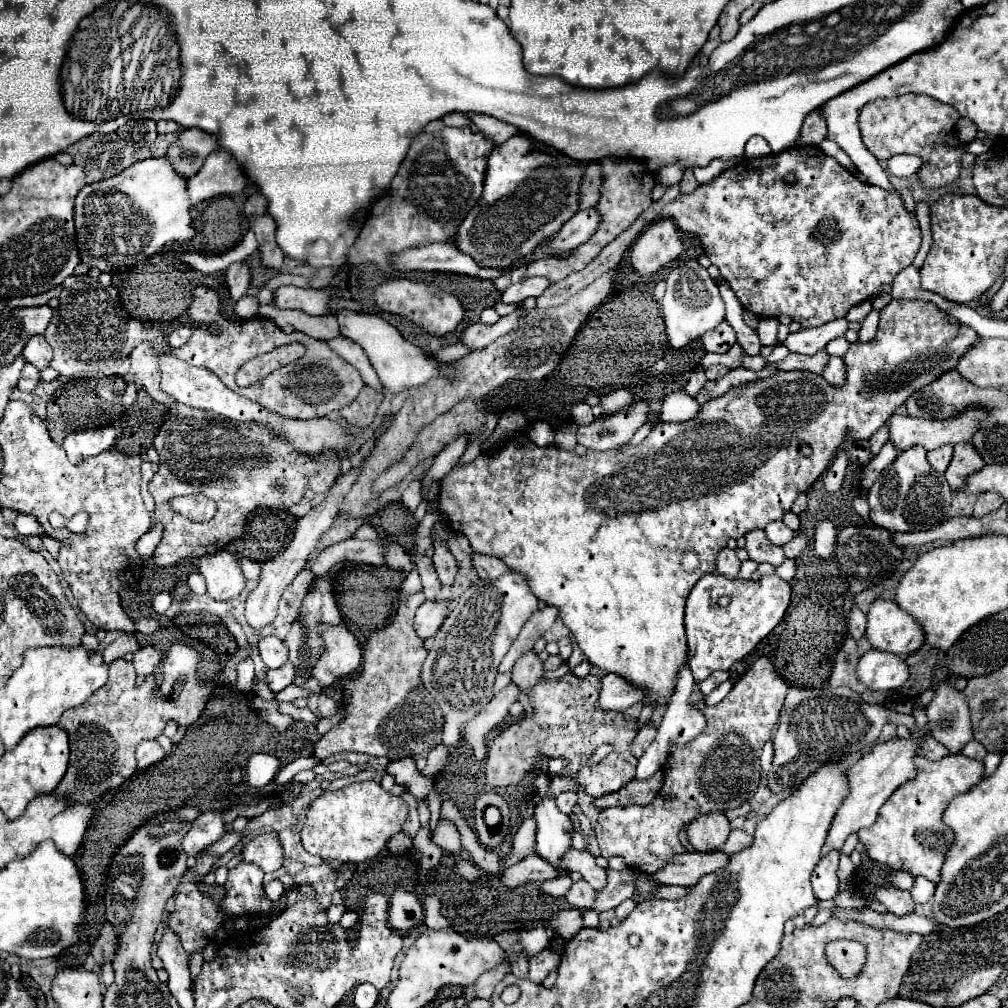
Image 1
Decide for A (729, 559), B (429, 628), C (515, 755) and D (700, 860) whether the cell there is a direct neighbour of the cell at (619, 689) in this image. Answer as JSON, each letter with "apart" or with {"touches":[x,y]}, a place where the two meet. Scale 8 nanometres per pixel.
{"A":"apart","B":"apart","C":{"touches":[598,699]},"D":"apart"}

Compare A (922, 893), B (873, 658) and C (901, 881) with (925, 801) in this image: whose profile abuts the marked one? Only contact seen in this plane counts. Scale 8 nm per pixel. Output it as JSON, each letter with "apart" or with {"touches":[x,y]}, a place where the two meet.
{"A":{"touches":[926,878]},"B":"apart","C":{"touches":[903,871]}}

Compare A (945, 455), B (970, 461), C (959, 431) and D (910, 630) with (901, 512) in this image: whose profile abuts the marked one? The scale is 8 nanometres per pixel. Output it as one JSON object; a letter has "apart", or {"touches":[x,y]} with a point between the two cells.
{"A":{"touches":[932,466]},"B":{"touches":[948,483]},"C":{"touches":[913,446]},"D":"apart"}

